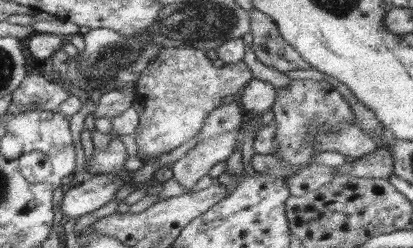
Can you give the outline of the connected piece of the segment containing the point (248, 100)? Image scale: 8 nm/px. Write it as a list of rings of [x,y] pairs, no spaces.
[[[253,78],[238,94],[237,103],[245,111],[246,116],[263,114],[273,105],[277,90],[269,83]]]

